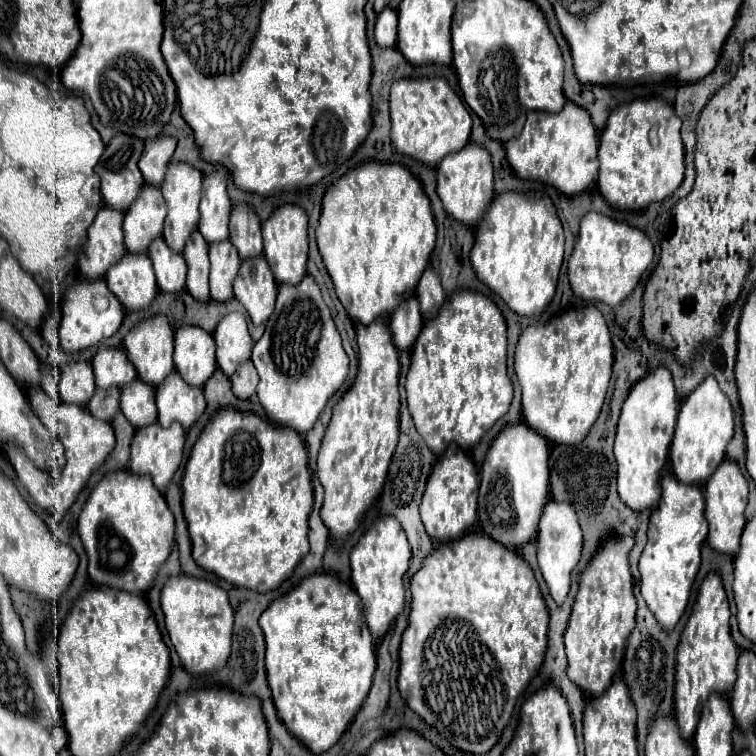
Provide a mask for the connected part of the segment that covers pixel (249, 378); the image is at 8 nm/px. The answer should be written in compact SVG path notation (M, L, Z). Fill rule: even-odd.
M251 360L239 364L237 372L231 376L231 384L233 384L233 392L239 398L249 398L255 394L259 380L257 380L257 372L255 372L255 366L251 364Z

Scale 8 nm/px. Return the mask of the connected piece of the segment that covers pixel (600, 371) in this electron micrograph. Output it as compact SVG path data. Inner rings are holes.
M585 306L585 308L567 310L561 316L555 316L547 324L525 328L523 334L519 336L513 362L515 362L515 376L521 386L521 406L527 424L555 444L565 444L565 446L579 444L587 436L593 422L597 420L611 380L613 344L603 314L595 306Z

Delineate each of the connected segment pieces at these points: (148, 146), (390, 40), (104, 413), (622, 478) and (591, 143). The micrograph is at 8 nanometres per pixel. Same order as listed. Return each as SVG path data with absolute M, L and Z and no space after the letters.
M171 136L153 138L145 142L145 150L139 160L139 170L145 176L147 184L161 184L167 164L177 148L177 140Z
M383 8L375 24L375 40L379 46L395 46L397 40L397 12L393 8Z
M111 386L109 390L95 388L95 394L91 396L87 410L99 420L111 420L111 416L119 410L119 388L115 386Z
M665 366L653 368L637 380L631 388L619 416L615 434L615 460L617 460L617 486L621 500L637 512L655 508L659 502L659 470L667 460L673 428L677 422L679 398L675 406L673 376Z
M567 102L561 112L529 112L519 136L505 142L507 160L523 180L541 180L567 196L581 194L597 178L597 130L587 110Z

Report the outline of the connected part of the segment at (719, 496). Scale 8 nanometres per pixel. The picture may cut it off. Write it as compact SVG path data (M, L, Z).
M723 460L719 468L705 482L705 518L709 522L707 542L713 550L735 554L745 528L745 506L747 506L747 480L743 478L737 462Z

